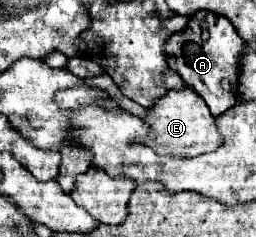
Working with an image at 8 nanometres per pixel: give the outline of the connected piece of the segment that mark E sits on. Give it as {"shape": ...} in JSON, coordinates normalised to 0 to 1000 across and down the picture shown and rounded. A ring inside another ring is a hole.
{"shape":[[[715,363],[707,380],[660,380],[629,422],[605,430],[598,456],[574,464],[559,506],[605,549],[598,574],[582,582],[582,616],[598,616],[621,650],[676,650],[730,667],[832,641],[871,608],[840,498],[824,498],[824,473],[785,422],[785,405],[738,363]]]}

